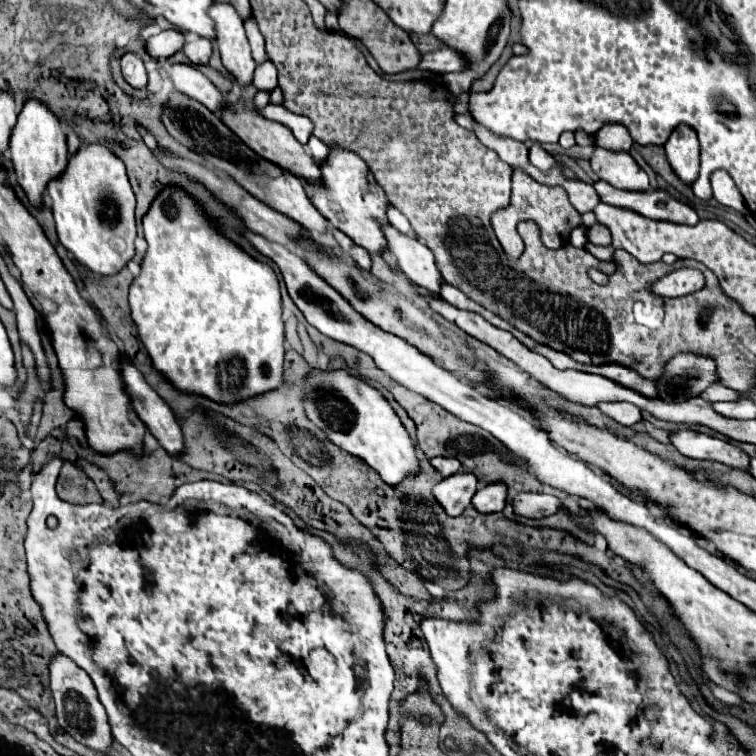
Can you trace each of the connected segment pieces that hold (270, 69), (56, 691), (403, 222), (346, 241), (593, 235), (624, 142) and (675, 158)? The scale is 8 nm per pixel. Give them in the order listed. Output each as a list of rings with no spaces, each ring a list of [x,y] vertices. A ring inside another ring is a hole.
[[[266,60],[266,62],[256,66],[254,86],[258,90],[274,90],[278,86],[278,82],[276,82],[276,68],[274,68],[274,64],[270,60]]]
[[[56,654],[54,660],[50,660],[50,690],[56,702],[56,718],[58,724],[70,734],[74,736],[78,742],[90,746],[92,750],[104,752],[110,748],[112,744],[112,732],[106,720],[106,712],[102,702],[98,700],[96,688],[90,680],[90,676],[78,668],[78,664],[74,664],[74,660],[70,660],[68,656]]]
[[[389,205],[387,208],[387,217],[390,223],[400,232],[409,234],[411,232],[411,225],[407,218],[397,210],[393,205]]]
[[[334,230],[332,232],[334,234],[334,238],[336,238],[336,242],[338,242],[338,246],[342,248],[342,252],[346,254],[346,256],[350,256],[360,268],[364,268],[364,270],[370,270],[370,254],[362,248],[362,246],[358,246],[358,244],[354,244],[344,232],[340,232],[340,230]]]
[[[598,222],[598,226],[588,228],[588,240],[590,240],[592,244],[596,244],[596,246],[610,246],[612,234],[610,234],[610,230],[608,230],[604,224]]]
[[[604,124],[596,134],[594,140],[598,146],[608,148],[608,150],[630,150],[632,140],[630,132],[622,128],[622,124]]]
[[[680,124],[664,144],[672,170],[686,182],[692,184],[700,172],[700,144],[694,128]]]

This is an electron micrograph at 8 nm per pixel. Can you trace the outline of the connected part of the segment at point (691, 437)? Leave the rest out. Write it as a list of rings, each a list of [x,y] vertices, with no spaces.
[[[678,430],[670,436],[670,440],[684,456],[698,458],[698,460],[700,458],[714,460],[736,470],[748,470],[750,456],[738,446],[732,446],[730,442],[724,442],[694,430]]]

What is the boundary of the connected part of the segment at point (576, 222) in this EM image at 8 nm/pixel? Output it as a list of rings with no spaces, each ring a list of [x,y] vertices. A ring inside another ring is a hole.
[[[514,170],[514,174],[512,174],[512,202],[508,204],[508,208],[502,208],[502,210],[494,212],[494,216],[492,216],[492,228],[494,228],[496,236],[498,236],[504,252],[508,254],[508,258],[514,258],[514,260],[520,258],[520,254],[524,252],[522,238],[516,230],[516,224],[522,222],[522,220],[534,220],[540,226],[542,242],[548,248],[564,246],[570,238],[570,232],[574,228],[584,226],[582,224],[582,214],[570,204],[568,194],[562,186],[546,186],[546,184],[540,184],[540,182],[532,180],[526,172]]]

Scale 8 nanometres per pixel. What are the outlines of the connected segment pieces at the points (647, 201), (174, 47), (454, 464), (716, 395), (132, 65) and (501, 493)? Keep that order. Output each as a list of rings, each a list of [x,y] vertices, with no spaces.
[[[598,180],[594,188],[602,202],[620,208],[630,208],[646,218],[670,220],[678,224],[696,224],[700,220],[692,206],[676,200],[674,196],[670,196],[666,190],[660,188],[646,192],[626,192],[614,188],[612,184],[606,184],[604,180]]]
[[[162,30],[154,36],[150,36],[146,40],[146,50],[154,56],[154,58],[160,58],[160,56],[172,56],[174,52],[182,50],[182,44],[184,44],[184,34],[180,30]]]
[[[436,456],[436,458],[432,458],[430,462],[432,462],[432,466],[434,466],[434,468],[438,468],[444,476],[452,476],[452,474],[456,474],[456,472],[460,470],[458,460],[448,458],[448,456]]]
[[[716,382],[716,384],[712,384],[710,388],[706,388],[704,398],[706,398],[708,402],[720,402],[720,400],[724,400],[724,402],[734,402],[734,400],[740,398],[740,394],[738,394],[736,390],[730,390],[730,388],[722,386],[720,382]]]
[[[124,52],[120,58],[120,66],[122,66],[122,74],[130,86],[134,86],[134,88],[146,86],[144,62],[138,58],[136,52]]]
[[[506,484],[480,486],[472,498],[472,506],[484,514],[486,512],[502,512],[502,508],[506,504],[506,494],[508,494]]]

